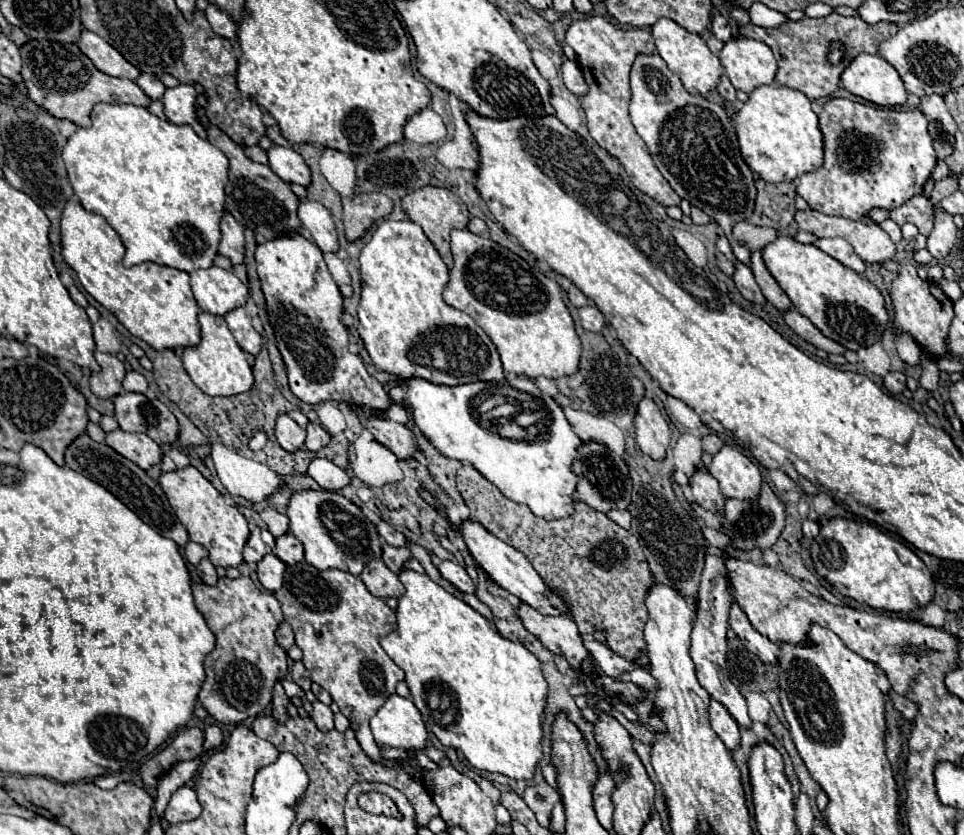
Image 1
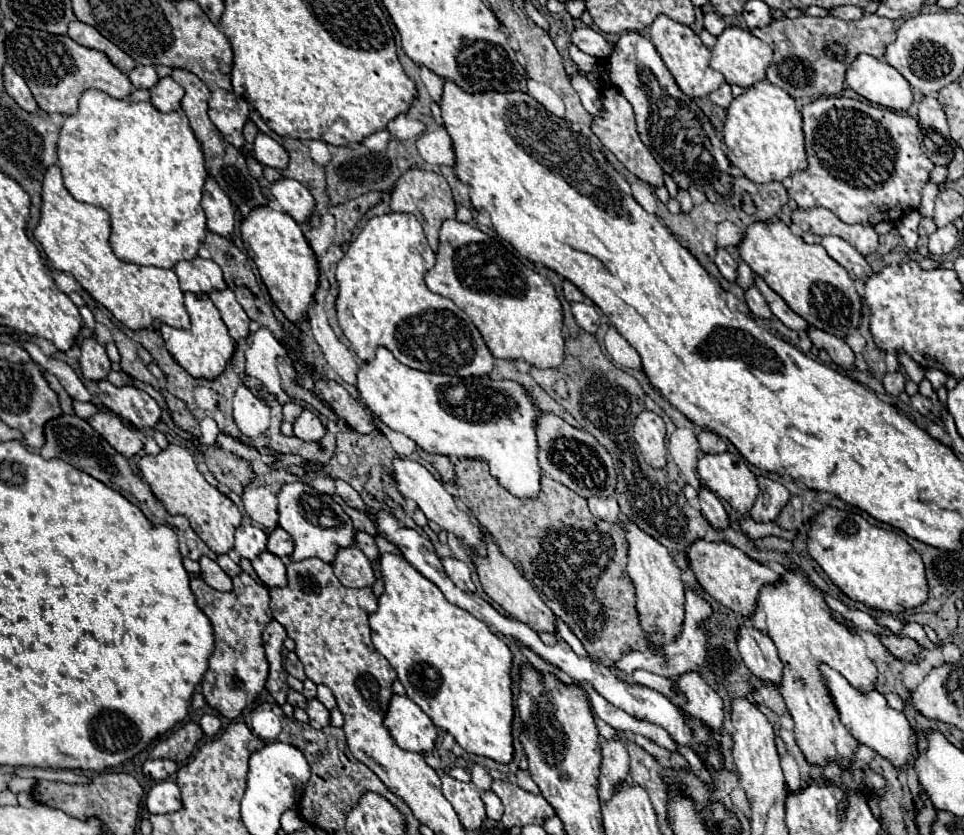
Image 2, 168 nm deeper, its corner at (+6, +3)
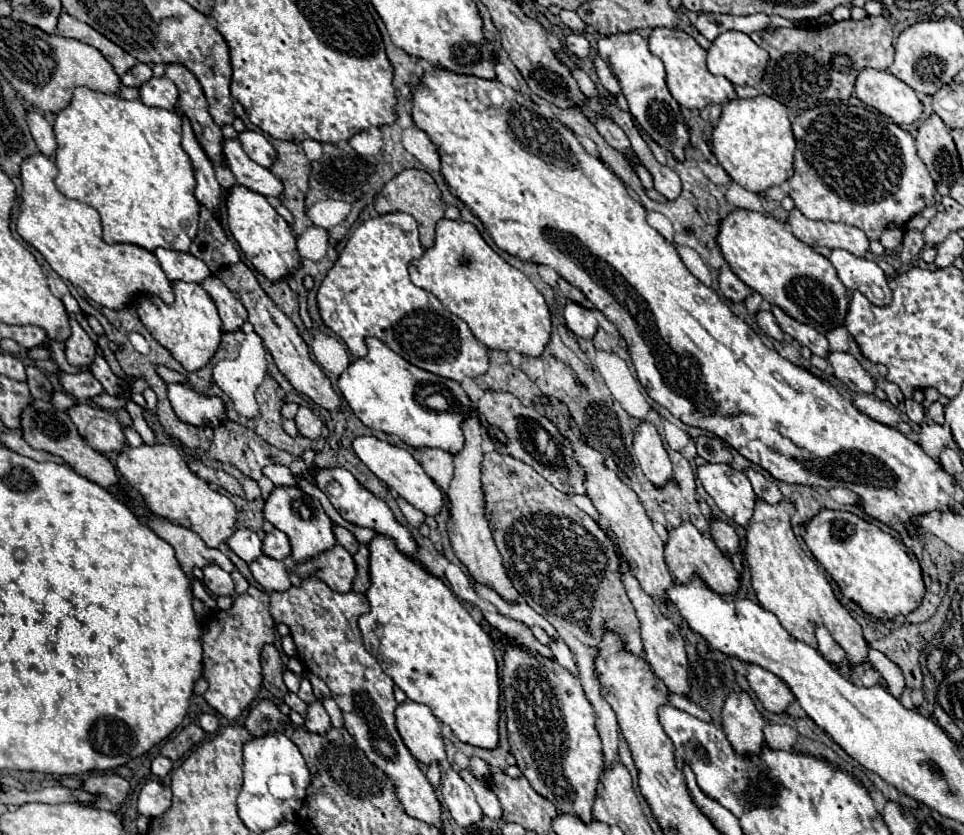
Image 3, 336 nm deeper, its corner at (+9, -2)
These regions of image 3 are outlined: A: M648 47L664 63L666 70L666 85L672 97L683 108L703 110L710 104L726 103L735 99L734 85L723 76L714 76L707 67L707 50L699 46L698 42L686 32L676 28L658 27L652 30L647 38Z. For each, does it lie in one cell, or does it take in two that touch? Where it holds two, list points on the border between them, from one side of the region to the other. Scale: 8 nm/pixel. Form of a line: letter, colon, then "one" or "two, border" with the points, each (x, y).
A: one

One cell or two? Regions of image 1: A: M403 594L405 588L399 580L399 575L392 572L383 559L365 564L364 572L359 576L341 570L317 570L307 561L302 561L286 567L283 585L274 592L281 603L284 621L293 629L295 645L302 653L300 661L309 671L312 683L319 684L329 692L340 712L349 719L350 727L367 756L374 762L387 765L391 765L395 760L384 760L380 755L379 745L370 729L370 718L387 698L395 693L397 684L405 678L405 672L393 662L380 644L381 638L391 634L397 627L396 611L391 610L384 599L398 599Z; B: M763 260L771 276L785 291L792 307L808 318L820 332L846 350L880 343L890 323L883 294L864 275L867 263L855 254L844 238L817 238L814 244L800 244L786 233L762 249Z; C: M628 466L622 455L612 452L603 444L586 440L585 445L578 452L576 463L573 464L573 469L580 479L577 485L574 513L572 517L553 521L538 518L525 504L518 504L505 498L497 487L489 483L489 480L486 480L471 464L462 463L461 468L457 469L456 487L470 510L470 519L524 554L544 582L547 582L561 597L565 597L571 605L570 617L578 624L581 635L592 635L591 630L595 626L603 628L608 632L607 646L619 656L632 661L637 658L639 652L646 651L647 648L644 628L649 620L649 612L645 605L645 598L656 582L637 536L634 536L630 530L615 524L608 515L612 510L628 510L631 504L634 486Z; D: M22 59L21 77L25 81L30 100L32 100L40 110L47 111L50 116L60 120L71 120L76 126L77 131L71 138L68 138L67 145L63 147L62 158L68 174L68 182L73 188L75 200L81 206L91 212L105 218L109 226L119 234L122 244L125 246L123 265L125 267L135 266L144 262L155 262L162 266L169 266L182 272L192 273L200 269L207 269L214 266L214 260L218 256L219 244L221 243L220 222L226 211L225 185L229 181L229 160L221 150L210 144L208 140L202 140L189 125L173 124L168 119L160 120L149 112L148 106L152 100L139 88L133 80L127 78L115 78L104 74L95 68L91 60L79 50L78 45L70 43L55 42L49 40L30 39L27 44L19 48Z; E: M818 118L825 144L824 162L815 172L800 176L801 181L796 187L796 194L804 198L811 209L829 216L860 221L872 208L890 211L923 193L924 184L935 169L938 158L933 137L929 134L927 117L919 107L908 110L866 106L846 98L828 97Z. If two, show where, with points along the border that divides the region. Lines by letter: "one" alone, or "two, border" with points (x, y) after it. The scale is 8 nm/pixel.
A: two, border (359, 576), (364, 585), (374, 595), (383, 599)
B: two, border (813, 245), (816, 245), (844, 265), (863, 275)
C: two, border (576, 501), (583, 501), (607, 515)
D: two, border (147, 108), (132, 103), (100, 101), (90, 111), (90, 125), (78, 127)
E: one

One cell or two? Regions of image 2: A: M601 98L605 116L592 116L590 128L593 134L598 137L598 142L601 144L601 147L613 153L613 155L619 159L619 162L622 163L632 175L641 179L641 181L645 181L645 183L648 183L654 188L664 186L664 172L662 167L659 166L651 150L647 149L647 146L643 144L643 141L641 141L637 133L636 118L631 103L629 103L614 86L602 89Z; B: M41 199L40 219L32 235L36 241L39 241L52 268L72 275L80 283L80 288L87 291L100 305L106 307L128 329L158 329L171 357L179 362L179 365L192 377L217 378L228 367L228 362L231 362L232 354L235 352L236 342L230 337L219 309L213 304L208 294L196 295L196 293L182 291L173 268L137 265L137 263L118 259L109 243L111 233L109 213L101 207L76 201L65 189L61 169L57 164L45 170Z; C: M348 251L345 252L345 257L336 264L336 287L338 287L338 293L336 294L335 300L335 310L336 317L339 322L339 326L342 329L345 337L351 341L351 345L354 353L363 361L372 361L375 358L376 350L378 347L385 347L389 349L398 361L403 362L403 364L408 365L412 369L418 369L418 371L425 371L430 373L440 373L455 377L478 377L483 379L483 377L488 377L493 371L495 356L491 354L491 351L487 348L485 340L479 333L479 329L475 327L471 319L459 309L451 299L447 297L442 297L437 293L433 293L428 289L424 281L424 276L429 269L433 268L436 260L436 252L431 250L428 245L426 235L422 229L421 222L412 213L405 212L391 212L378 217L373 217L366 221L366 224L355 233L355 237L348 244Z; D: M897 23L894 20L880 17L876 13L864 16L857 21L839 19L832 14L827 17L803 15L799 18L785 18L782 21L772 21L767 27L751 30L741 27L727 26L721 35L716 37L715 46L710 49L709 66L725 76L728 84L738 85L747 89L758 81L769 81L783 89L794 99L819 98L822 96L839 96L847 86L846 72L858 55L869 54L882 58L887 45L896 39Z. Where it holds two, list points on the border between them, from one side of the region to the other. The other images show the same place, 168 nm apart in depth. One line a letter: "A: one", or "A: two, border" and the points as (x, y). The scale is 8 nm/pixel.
A: one
B: two, border (184, 292), (183, 303), (189, 318), (187, 327), (176, 328), (162, 323), (157, 328)
C: one
D: two, border (749, 31), (766, 42), (772, 50), (771, 62), (765, 71), (766, 79)

